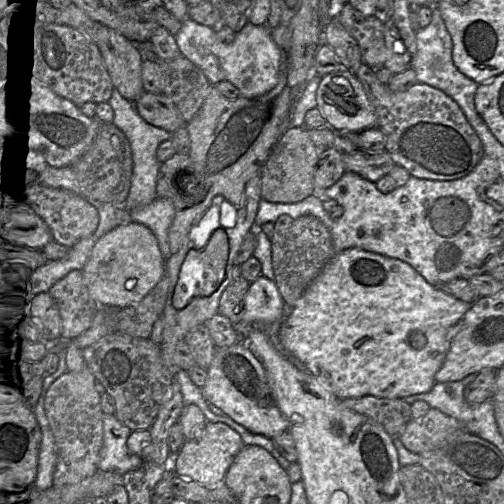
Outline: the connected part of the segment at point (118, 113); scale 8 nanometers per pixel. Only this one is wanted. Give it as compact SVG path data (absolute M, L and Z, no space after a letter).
M114 89L107 103L111 106L114 113L112 124L124 133L131 148L133 160L131 185L128 196L124 203L122 203L123 208L131 212L141 209L157 198L156 183L160 176L159 168L161 163L156 158L156 151L161 142L171 138L171 133L143 120L137 113L133 102L123 98L120 93Z

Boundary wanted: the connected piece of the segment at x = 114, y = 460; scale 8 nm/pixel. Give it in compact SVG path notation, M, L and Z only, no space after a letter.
M103 414L103 445L100 450L98 470L125 473L139 468L140 456L131 453L126 441L132 430L123 426L114 415Z

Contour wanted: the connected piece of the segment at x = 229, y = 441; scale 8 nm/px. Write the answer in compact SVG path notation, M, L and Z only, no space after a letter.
M208 422L198 438L187 440L175 455L174 473L184 479L193 480L209 489L224 483L226 473L244 442L238 432L228 425Z

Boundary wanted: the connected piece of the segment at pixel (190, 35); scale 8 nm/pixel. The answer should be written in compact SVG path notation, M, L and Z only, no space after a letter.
M185 19L179 32L174 35L180 53L195 64L214 85L229 81L246 98L261 96L278 82L281 64L281 50L265 25L247 23L230 44L219 42L213 28Z

